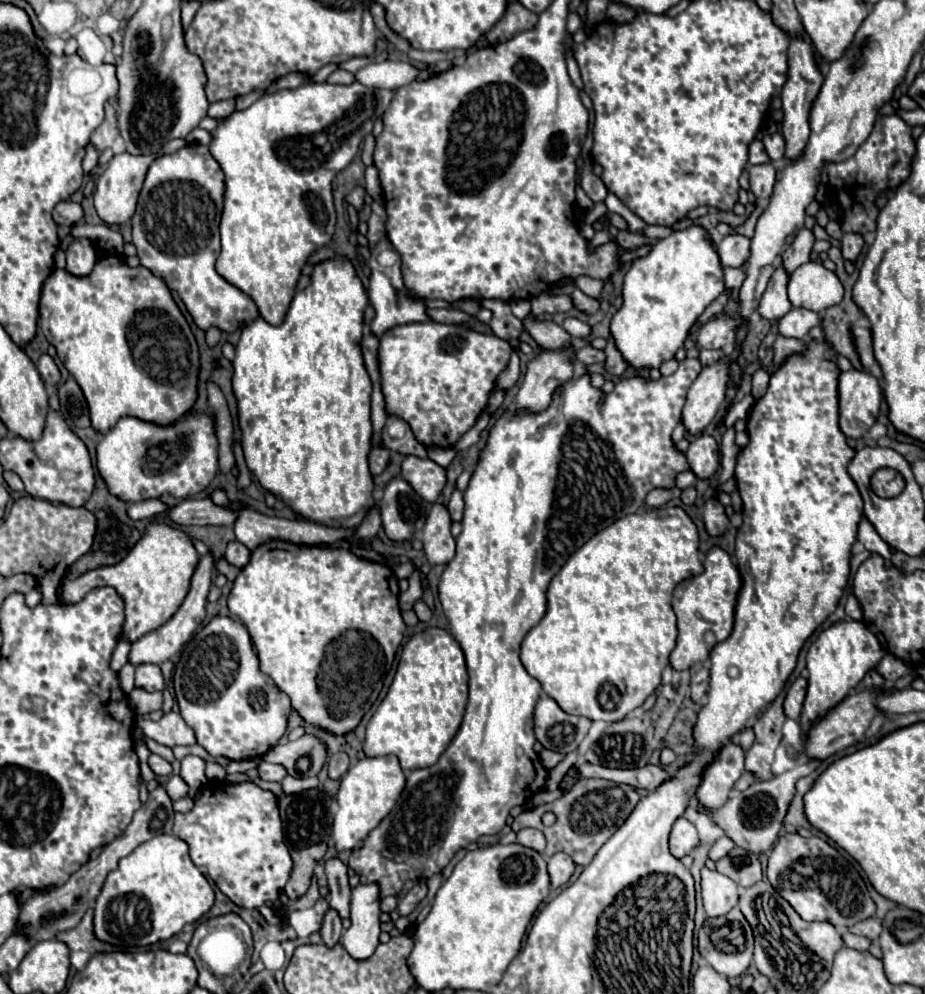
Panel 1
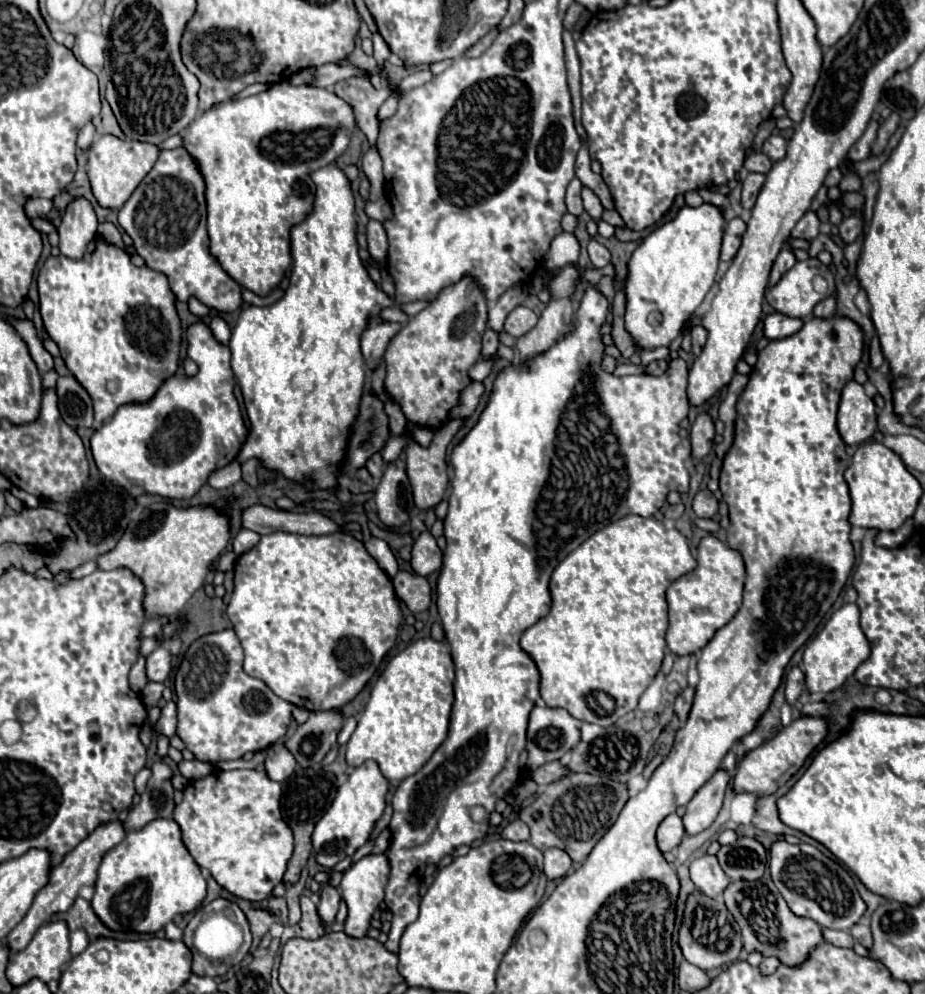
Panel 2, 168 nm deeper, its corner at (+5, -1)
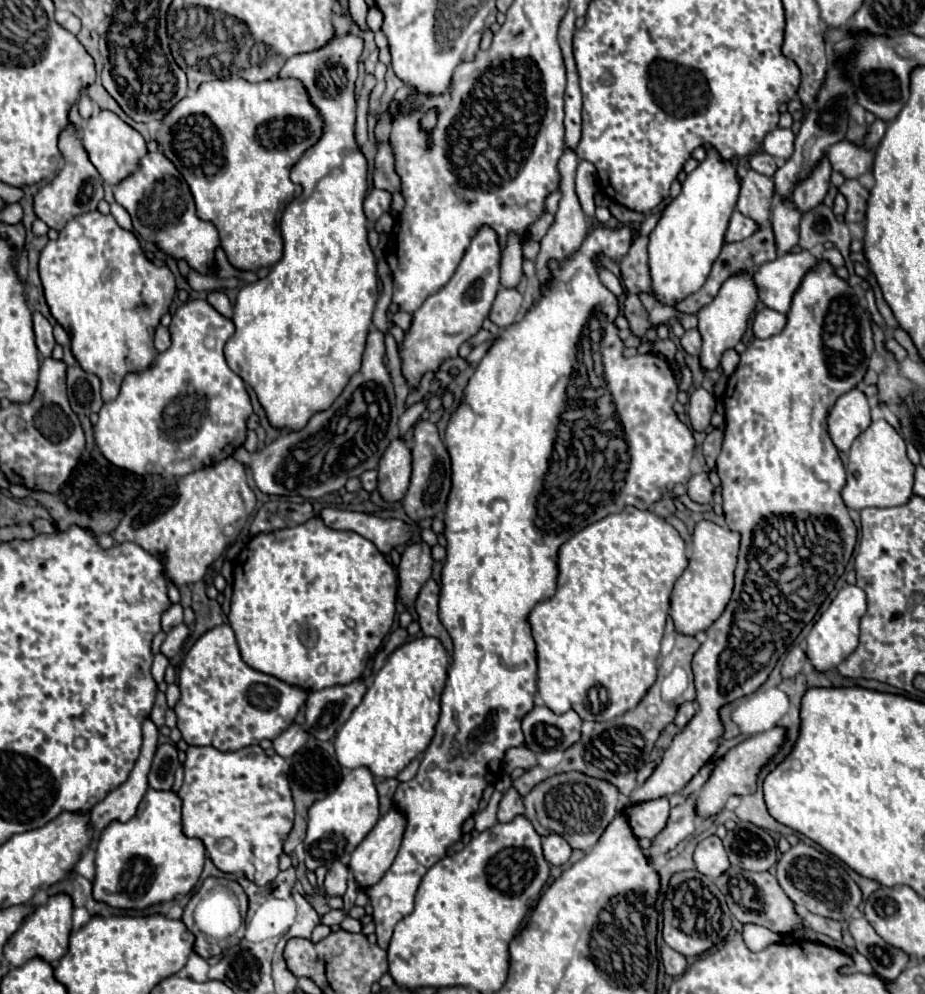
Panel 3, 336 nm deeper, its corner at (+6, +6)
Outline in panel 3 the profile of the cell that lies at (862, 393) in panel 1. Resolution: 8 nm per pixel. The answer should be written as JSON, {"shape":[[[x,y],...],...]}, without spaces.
{"shape":[[[858,387],[838,397],[828,417],[828,431],[838,451],[848,451],[850,443],[870,425],[870,421],[868,399]]]}

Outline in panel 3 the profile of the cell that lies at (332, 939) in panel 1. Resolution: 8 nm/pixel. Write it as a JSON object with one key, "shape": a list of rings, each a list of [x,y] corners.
{"shape":[[[340,861],[334,863],[324,879],[324,891],[328,897],[342,897],[346,891],[346,881],[350,877],[350,869],[346,865],[342,865]]]}

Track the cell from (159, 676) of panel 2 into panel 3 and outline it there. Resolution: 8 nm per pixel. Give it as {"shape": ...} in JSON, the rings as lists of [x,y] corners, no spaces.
{"shape":[[[182,623],[182,625],[178,625],[178,627],[174,627],[174,629],[166,635],[166,639],[164,639],[162,647],[160,647],[160,653],[162,653],[164,657],[172,659],[172,657],[180,651],[180,647],[182,647],[184,639],[187,639],[189,636],[189,632],[189,627],[186,627],[184,623]]]}

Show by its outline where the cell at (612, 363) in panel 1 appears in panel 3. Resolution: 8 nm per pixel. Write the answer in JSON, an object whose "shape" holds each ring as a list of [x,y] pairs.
{"shape":[[[626,293],[626,301],[624,301],[624,317],[628,319],[630,331],[632,331],[636,337],[642,337],[642,335],[646,333],[646,329],[650,327],[648,313],[646,313],[646,309],[642,307],[638,295]]]}

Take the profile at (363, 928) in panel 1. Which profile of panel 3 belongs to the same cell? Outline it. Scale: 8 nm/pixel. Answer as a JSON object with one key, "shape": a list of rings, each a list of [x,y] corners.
{"shape":[[[390,809],[388,815],[378,819],[370,835],[350,855],[348,867],[362,891],[378,883],[378,879],[382,879],[382,875],[394,863],[404,827],[404,815],[398,809]]]}

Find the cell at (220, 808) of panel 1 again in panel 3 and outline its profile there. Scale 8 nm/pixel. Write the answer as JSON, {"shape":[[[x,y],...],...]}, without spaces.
{"shape":[[[258,745],[234,753],[188,747],[184,785],[178,797],[182,799],[184,835],[200,839],[220,871],[242,873],[256,885],[268,885],[276,879],[282,845],[294,821],[286,759],[268,757]]]}

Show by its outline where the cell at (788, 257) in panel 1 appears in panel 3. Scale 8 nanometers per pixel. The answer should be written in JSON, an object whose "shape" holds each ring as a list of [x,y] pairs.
{"shape":[[[824,157],[820,161],[820,165],[812,171],[812,175],[796,187],[792,199],[794,199],[794,207],[798,207],[800,213],[808,213],[822,203],[822,199],[830,187],[830,173],[832,173],[832,167],[830,167],[828,159]]]}

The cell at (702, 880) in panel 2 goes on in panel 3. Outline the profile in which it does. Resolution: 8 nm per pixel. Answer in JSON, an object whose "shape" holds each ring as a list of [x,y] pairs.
{"shape":[[[710,835],[696,845],[694,865],[702,875],[706,875],[712,881],[728,871],[730,863],[728,863],[726,851],[722,847],[722,841],[716,835]]]}

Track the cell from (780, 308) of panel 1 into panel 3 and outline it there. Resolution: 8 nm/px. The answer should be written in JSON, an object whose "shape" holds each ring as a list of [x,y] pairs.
{"shape":[[[776,201],[772,205],[770,223],[774,229],[774,241],[778,253],[790,253],[798,243],[798,225],[802,215],[792,205],[792,201]]]}

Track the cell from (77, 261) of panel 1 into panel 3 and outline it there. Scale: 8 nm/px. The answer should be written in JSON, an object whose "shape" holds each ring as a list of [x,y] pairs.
{"shape":[[[68,125],[60,135],[60,151],[64,157],[62,171],[54,177],[52,183],[48,183],[36,197],[34,197],[34,209],[38,219],[42,219],[50,229],[62,231],[66,223],[82,213],[88,213],[90,209],[96,209],[98,201],[104,197],[102,193],[102,177],[98,175],[96,167],[90,163],[80,139],[76,137],[74,129]]]}

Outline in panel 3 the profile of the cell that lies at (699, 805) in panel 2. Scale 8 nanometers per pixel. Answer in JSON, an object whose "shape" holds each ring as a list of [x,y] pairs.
{"shape":[[[692,793],[692,795],[686,797],[682,811],[680,811],[680,805],[670,811],[668,825],[654,839],[654,845],[648,849],[648,857],[652,861],[654,861],[654,857],[658,853],[666,853],[666,851],[674,849],[680,841],[684,841],[686,837],[690,837],[694,833],[696,821],[698,821],[698,815],[694,815],[694,799],[696,799],[696,793]]]}

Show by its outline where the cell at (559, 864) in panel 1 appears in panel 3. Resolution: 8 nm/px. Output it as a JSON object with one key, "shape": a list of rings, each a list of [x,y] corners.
{"shape":[[[560,835],[542,837],[542,849],[544,849],[544,859],[554,867],[566,865],[572,855],[572,847]]]}

